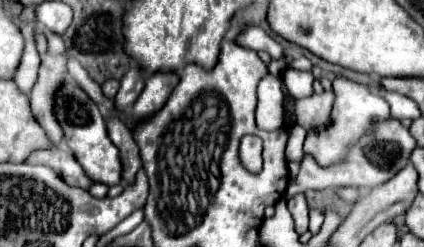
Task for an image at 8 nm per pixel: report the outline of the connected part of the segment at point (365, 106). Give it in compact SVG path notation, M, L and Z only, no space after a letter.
M338 78L338 80L332 82L332 88L334 88L334 94L336 94L336 102L334 102L330 122L322 128L308 130L306 142L303 144L303 151L314 154L314 158L322 166L328 166L328 164L334 164L334 162L342 160L348 144L358 140L364 132L370 130L372 118L390 118L388 102L384 98L380 98L378 94L370 92L368 86L358 84L354 80L348 80L348 78Z

